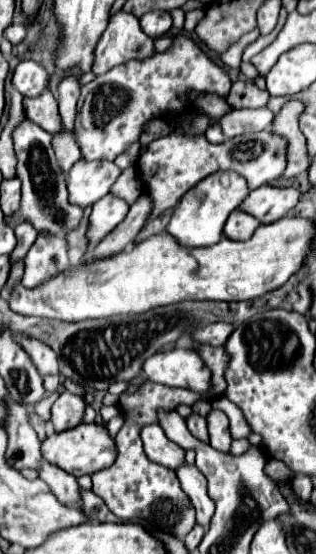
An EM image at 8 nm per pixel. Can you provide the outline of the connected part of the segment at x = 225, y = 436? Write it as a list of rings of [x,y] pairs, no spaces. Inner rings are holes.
[[[211,409],[207,413],[207,425],[209,425],[209,435],[211,435],[211,445],[223,453],[229,451],[231,447],[231,433],[229,433],[229,419],[223,411]]]

